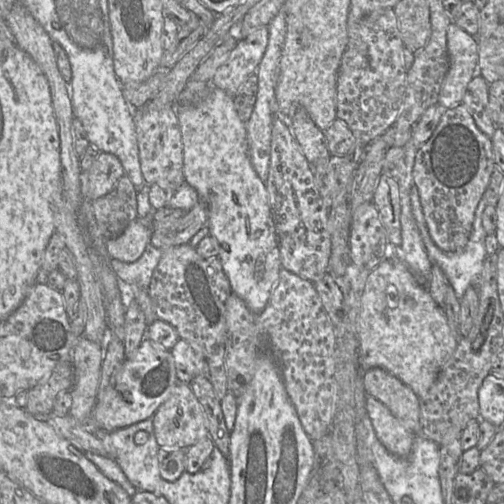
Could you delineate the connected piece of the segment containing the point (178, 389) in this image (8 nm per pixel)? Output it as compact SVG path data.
M178 382L152 418L160 448L188 448L209 437L204 409L189 383Z

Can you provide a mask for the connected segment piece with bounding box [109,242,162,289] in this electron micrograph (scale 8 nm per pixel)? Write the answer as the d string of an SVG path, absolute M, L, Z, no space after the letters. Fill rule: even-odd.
M149 242L141 257L135 262L125 263L111 258L109 263L119 282L127 283L132 289L148 289L161 256L162 250Z

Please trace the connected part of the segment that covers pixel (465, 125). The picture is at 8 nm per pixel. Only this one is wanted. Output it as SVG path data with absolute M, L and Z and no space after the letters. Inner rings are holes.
M461 103L446 109L427 142L417 149L413 167L429 235L444 252L461 252L469 241L475 210L495 169L491 138L476 125Z

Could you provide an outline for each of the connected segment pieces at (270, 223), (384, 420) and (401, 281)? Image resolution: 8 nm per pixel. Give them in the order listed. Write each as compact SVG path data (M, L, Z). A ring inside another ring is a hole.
M212 87L208 96L197 105L182 106L175 105L178 122L180 125L182 144L183 144L183 174L185 182L192 186L198 193L200 201L204 202L208 207L208 222L206 226L209 228L209 235L213 236L219 245L218 258L222 264L224 273L226 274L231 291L239 296L248 306L248 308L255 312L261 312L268 303L272 289L278 280L279 272L282 268L280 261L280 251L278 244L278 237L275 230L272 212L268 199L268 192L265 183L258 177L255 172L249 157L248 145L246 139L245 123L243 123L237 115L234 108L233 96L222 89Z
M367 394L366 411L381 444L393 455L407 457L415 434L407 431L383 403Z
M401 257L383 259L369 273L360 300L356 335L360 367L364 371L370 368L384 369L411 388L419 398L428 393L440 370L457 347L457 338L450 329L443 308L433 300L428 290L417 282L416 276Z

